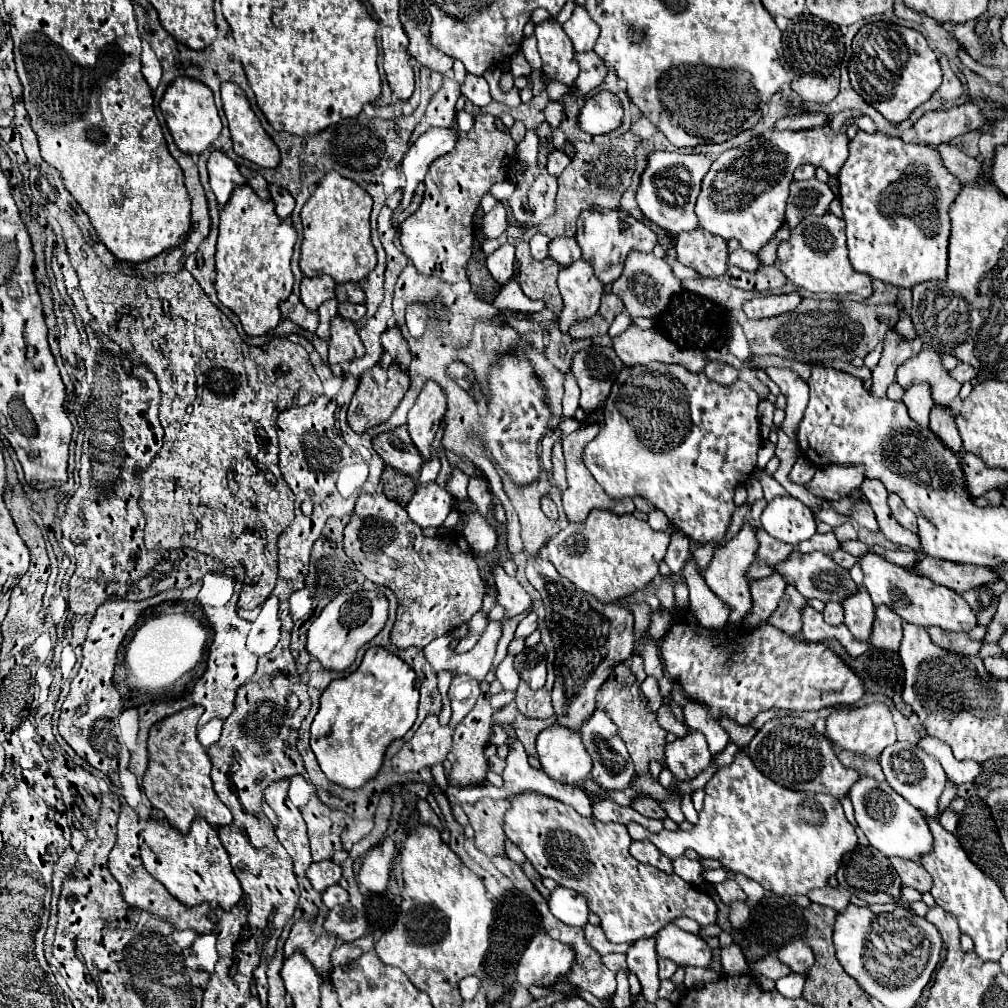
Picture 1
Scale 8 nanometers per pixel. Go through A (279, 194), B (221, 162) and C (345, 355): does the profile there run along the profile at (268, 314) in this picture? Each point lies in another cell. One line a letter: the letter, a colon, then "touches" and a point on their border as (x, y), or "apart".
A: touches (276, 212)
B: touches (231, 193)
C: apart

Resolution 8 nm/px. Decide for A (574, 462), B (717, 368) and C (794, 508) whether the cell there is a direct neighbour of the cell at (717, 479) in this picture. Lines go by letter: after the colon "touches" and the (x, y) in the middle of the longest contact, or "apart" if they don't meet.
A: touches (592, 474)
B: touches (716, 382)
C: apart

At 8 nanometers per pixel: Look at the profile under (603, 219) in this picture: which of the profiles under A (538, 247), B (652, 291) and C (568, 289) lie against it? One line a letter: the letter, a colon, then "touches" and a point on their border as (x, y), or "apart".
A: apart
B: touches (625, 261)
C: touches (593, 271)

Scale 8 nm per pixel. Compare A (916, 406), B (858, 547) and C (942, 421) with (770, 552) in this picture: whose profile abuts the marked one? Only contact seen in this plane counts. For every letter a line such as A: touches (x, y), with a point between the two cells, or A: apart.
A: apart
B: apart
C: apart

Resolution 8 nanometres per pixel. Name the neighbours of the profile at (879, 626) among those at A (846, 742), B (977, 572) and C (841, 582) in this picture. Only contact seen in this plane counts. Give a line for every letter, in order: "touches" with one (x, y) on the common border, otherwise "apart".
A: apart
B: apart
C: apart

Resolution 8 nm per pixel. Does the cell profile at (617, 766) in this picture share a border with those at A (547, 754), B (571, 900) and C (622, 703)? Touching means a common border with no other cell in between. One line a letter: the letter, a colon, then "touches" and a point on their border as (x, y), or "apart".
A: touches (586, 751)
B: apart
C: touches (620, 737)

